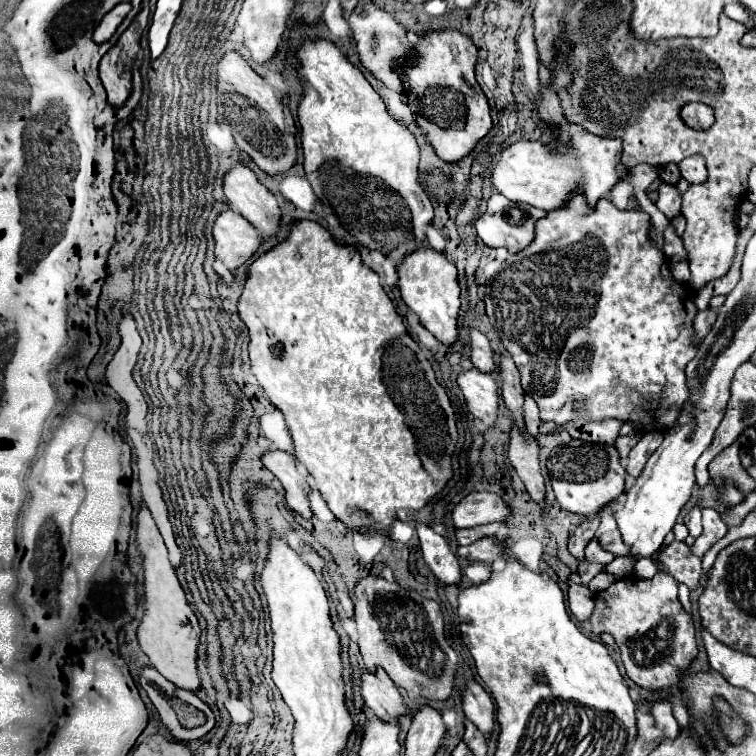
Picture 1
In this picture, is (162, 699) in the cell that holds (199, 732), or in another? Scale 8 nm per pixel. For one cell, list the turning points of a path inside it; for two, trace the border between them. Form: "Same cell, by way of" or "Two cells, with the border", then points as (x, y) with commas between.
Same cell, by way of (182, 734)

